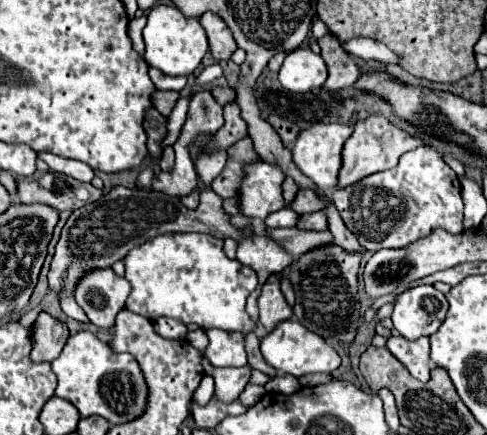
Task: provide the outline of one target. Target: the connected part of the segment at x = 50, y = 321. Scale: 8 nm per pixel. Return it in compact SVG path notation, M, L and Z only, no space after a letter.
M40 313L32 325L32 351L30 359L34 363L52 363L64 349L68 339L68 329L48 313Z

